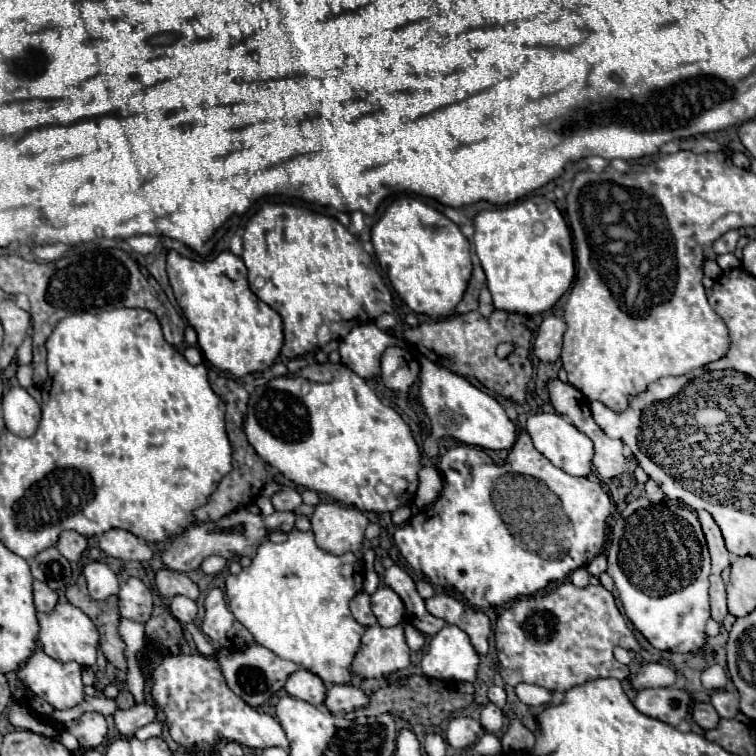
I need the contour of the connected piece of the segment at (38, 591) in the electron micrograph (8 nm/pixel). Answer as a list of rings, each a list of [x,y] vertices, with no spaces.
[[[34,581],[34,605],[36,605],[36,611],[44,611],[44,613],[50,613],[50,609],[54,609],[58,601],[58,595],[56,591],[52,591],[46,583],[42,581]]]

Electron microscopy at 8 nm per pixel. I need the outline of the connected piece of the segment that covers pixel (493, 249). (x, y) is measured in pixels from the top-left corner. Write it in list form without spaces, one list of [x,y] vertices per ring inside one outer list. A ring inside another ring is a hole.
[[[518,201],[500,209],[480,211],[474,217],[474,245],[486,273],[486,285],[496,309],[540,315],[548,311],[574,281],[572,237],[554,203],[544,213],[530,201]]]

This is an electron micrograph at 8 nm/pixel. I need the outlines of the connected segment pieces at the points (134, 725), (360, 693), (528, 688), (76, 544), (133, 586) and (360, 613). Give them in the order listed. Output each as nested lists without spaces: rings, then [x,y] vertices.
[[[134,703],[134,707],[124,709],[124,711],[116,711],[114,715],[114,723],[118,727],[118,731],[126,737],[134,735],[136,729],[152,723],[156,719],[156,707],[148,705],[148,703]]]
[[[330,685],[324,707],[334,715],[346,715],[360,707],[368,707],[370,695],[358,685]]]
[[[520,683],[516,687],[516,695],[524,705],[546,705],[554,697],[552,691],[546,691],[544,687],[538,685],[526,685],[526,683]]]
[[[62,531],[56,549],[68,559],[68,561],[78,561],[82,557],[82,553],[88,549],[86,537],[82,537],[76,531]]]
[[[130,577],[118,591],[118,607],[122,617],[146,623],[152,613],[152,593],[138,577]]]
[[[366,593],[356,595],[356,597],[352,599],[352,603],[350,603],[350,611],[352,611],[352,617],[354,617],[360,625],[364,625],[364,627],[376,625],[376,617],[374,617],[374,613],[372,613],[372,609],[370,609],[370,595],[366,595]]]

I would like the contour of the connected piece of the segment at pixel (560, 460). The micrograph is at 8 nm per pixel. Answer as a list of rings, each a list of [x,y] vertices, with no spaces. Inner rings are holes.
[[[536,413],[528,417],[526,429],[532,437],[534,447],[556,467],[564,469],[574,477],[588,477],[592,473],[592,457],[594,457],[592,441],[584,433],[580,433],[572,423],[568,423],[564,417],[556,413]]]

